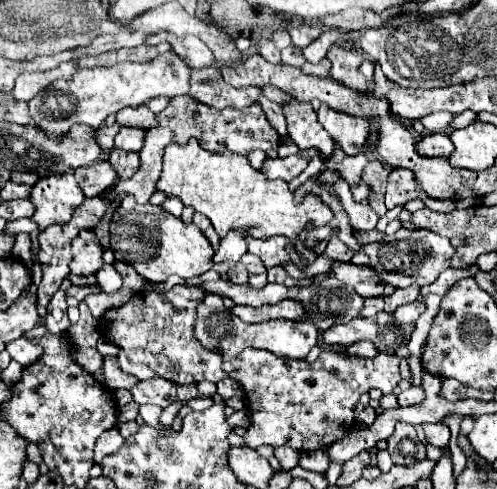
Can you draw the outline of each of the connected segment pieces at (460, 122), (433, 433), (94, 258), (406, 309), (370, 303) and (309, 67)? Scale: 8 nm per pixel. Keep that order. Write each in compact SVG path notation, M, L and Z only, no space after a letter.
M466 110L466 112L462 112L462 114L458 114L456 118L454 118L454 122L450 124L450 128L464 128L464 126L468 126L468 124L472 124L474 120L478 118L478 112L474 114L472 110Z
M436 422L436 424L424 424L424 434L426 434L426 440L432 444L432 446L438 446L438 448L444 448L450 440L450 430L446 424L442 422Z
M82 230L74 240L72 240L72 266L70 270L74 274L96 274L102 268L102 246L96 240L96 234L92 230Z
M414 300L414 302L410 302L410 304L398 306L398 308L392 312L392 316L394 316L394 320L400 322L400 324L412 324L412 322L418 320L418 316L424 312L424 308L426 308L426 306L424 306L422 300Z
M364 298L364 306L360 310L360 316L376 316L384 308L384 298Z
M324 58L324 60L320 60L318 64L306 62L306 64L302 66L302 72L304 72L304 74L316 74L316 76L328 76L328 74L330 74L330 60Z

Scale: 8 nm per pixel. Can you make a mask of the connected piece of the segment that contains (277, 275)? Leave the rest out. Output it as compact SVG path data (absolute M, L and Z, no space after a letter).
M278 266L267 270L267 280L268 283L282 284L287 287L309 286L310 284L313 284L311 278L302 278L300 281L291 278L282 267Z

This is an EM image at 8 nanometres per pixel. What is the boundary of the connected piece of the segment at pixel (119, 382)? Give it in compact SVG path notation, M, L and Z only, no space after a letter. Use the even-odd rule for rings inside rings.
M102 356L102 358L104 358L104 378L106 378L106 386L110 390L118 390L118 388L130 390L136 384L140 384L140 380L136 376L124 372L118 366L118 358L114 358L114 356Z

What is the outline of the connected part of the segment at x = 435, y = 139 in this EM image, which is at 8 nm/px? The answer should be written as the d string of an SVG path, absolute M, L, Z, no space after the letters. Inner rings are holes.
M426 134L416 142L416 152L422 156L450 156L454 144L450 142L448 134Z

